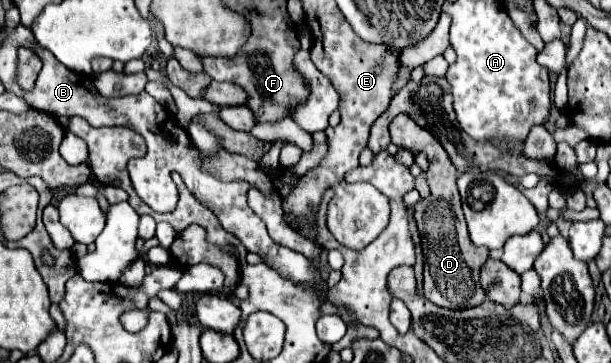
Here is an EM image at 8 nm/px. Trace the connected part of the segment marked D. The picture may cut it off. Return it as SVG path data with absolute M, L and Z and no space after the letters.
M400 114L390 124L390 136L402 138L402 146L410 152L424 152L430 156L430 168L426 172L430 198L420 200L414 210L414 218L422 236L424 250L424 296L444 308L472 308L486 300L486 294L480 286L480 266L488 260L488 248L478 248L468 238L466 220L460 208L460 194L456 188L458 170L452 166L446 150L440 142L428 134L428 130L420 128L410 116Z

